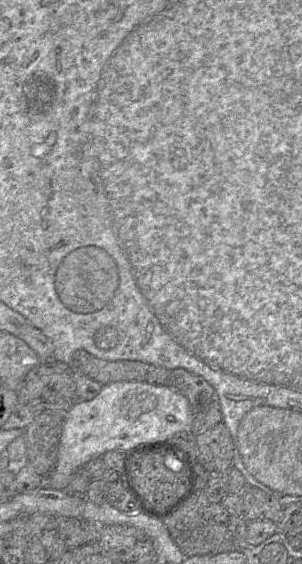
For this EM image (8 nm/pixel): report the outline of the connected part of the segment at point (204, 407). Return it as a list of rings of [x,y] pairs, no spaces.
[[[185,369],[169,371],[167,385],[181,393],[188,400],[195,435],[222,422],[220,400],[215,389],[201,376]]]

